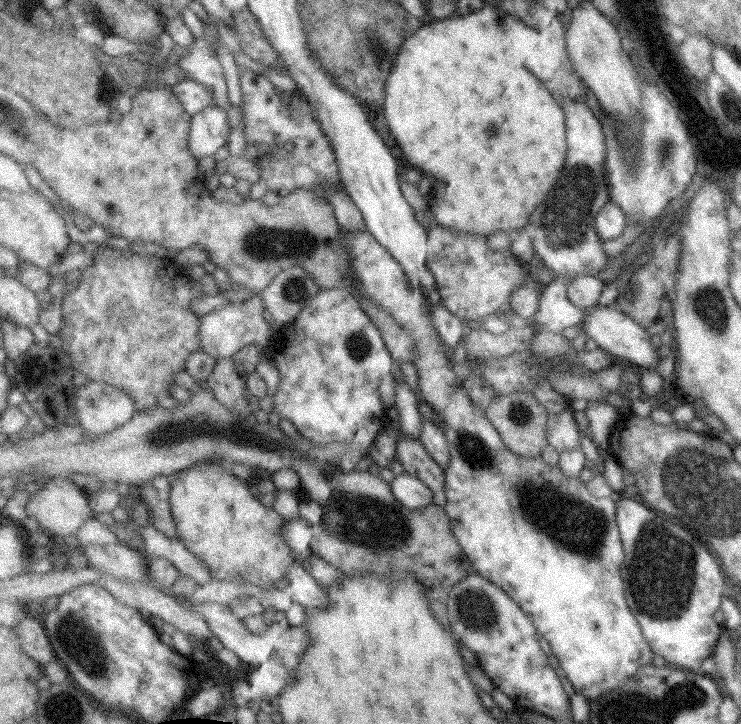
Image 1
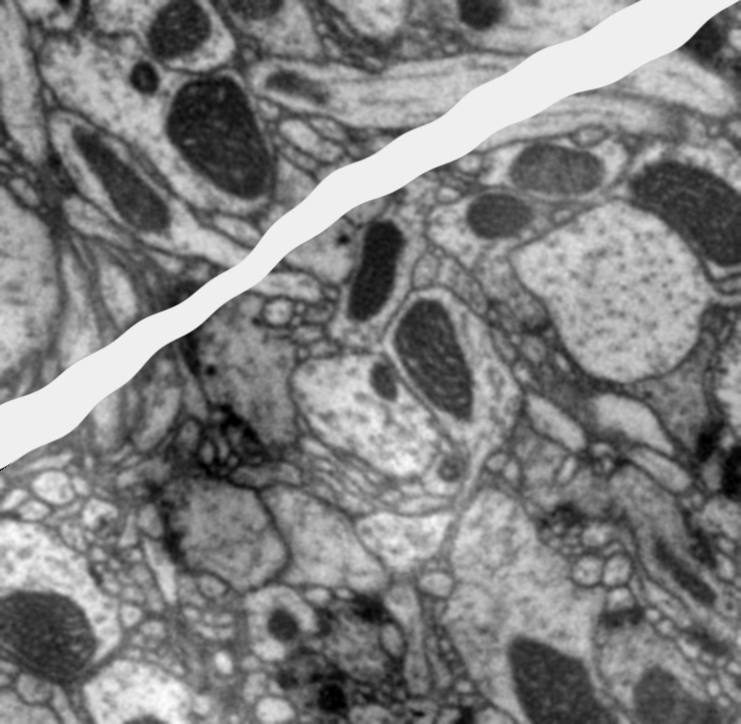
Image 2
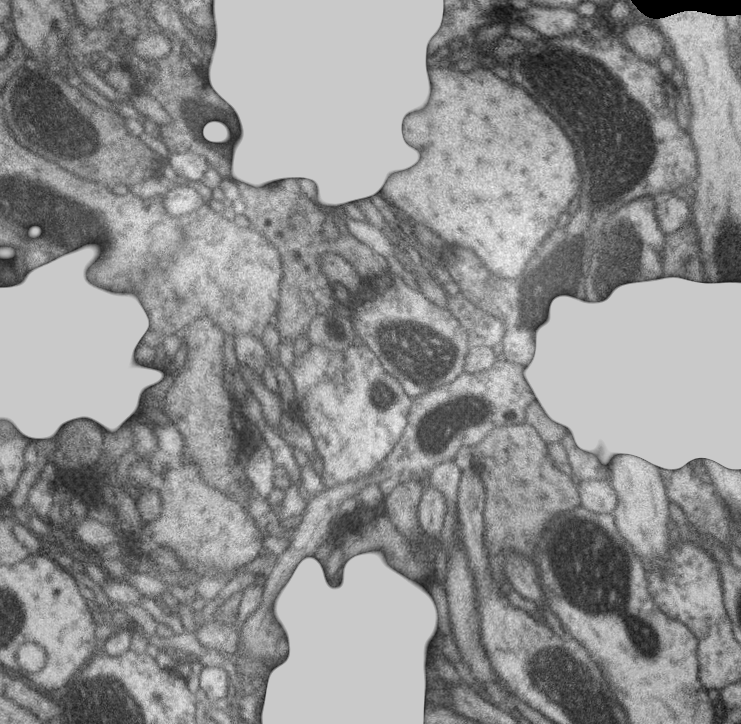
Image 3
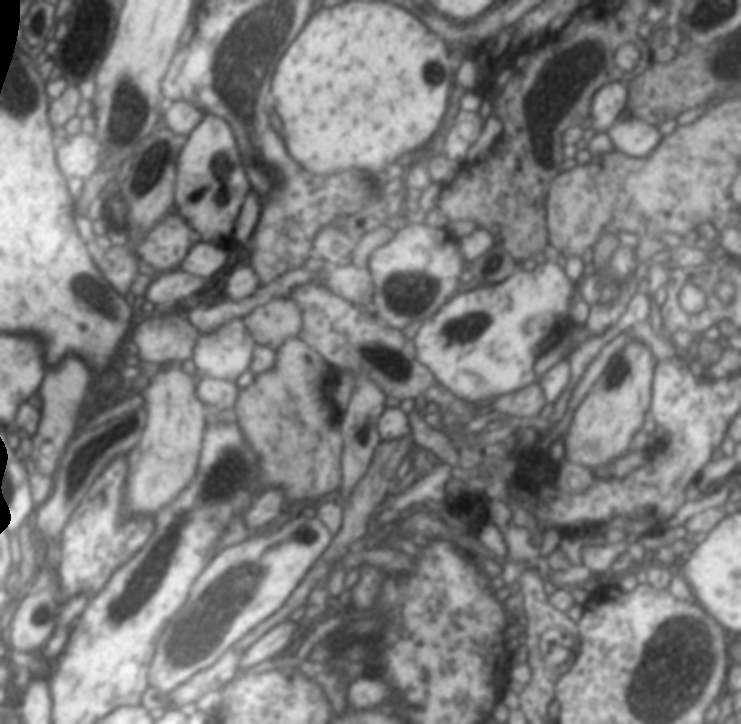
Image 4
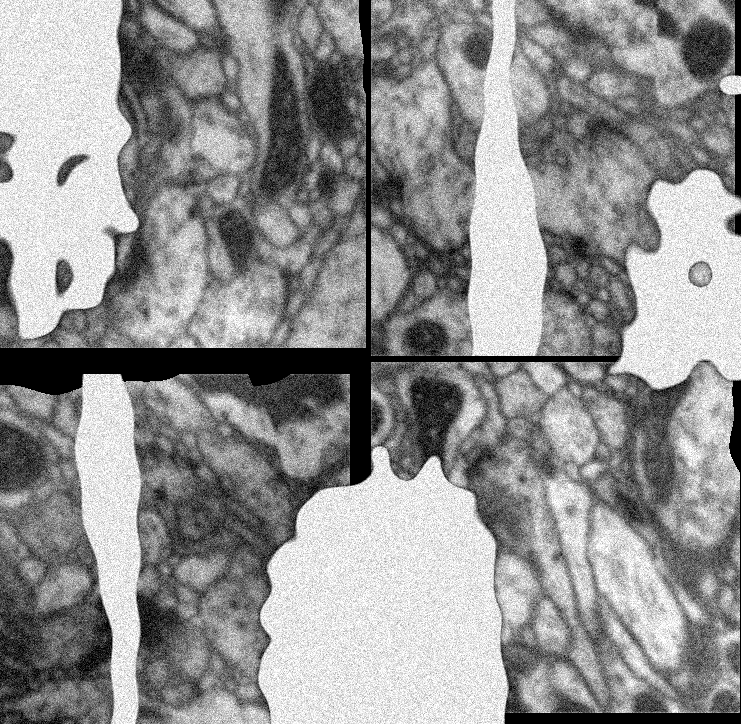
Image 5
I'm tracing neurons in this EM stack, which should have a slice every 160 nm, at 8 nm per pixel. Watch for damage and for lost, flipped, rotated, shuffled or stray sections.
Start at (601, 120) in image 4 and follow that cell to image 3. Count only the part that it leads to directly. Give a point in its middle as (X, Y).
(187, 165)

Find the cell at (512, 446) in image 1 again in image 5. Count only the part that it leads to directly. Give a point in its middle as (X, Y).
(518, 399)

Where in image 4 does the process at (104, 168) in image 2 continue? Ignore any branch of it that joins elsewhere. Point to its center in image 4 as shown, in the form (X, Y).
(243, 586)

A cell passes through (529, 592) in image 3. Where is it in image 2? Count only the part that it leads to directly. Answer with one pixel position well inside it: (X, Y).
(247, 234)

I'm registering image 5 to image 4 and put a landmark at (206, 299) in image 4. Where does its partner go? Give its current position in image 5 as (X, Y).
(574, 384)

